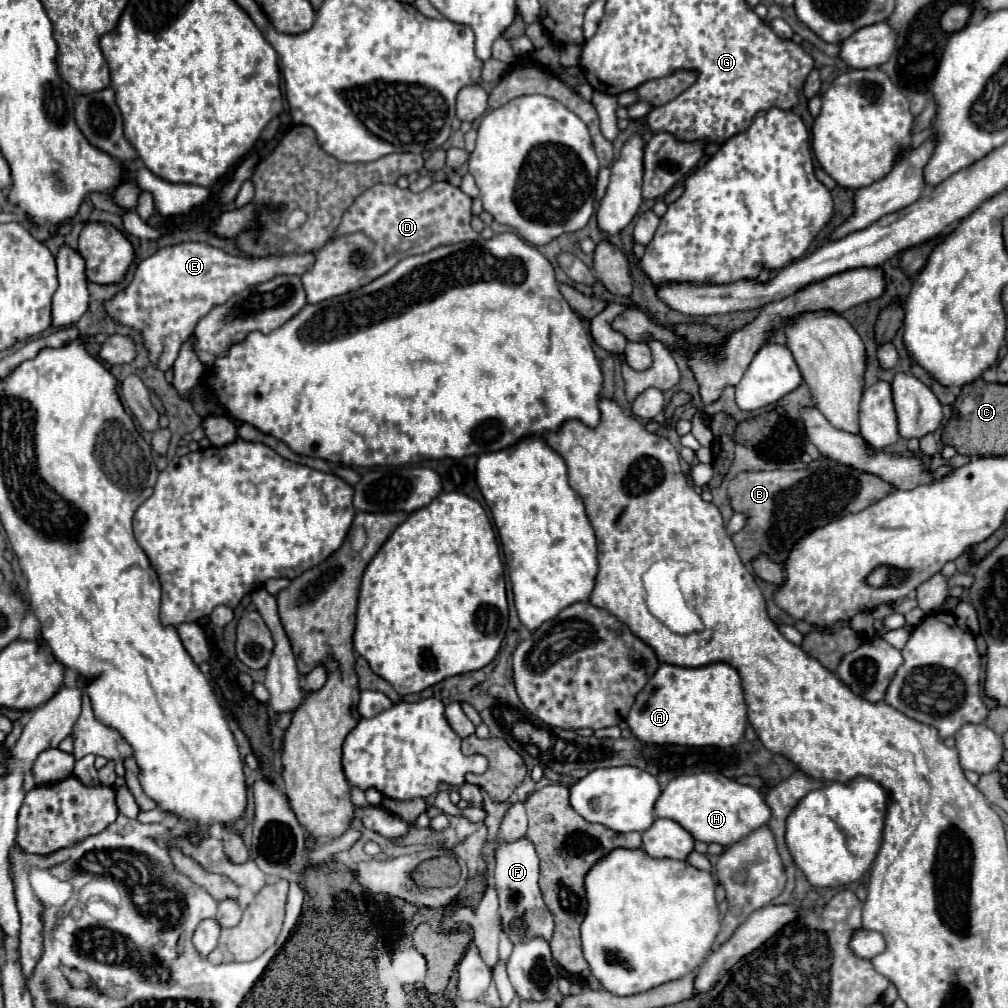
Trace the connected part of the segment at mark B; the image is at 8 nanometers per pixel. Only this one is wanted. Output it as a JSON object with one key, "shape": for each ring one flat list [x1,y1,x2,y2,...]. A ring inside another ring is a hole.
{"shape":[[844,465,830,469,798,469,798,471,764,471,764,473,740,473,728,485,734,511,748,515,748,523,738,531,732,541,744,563,756,555,766,553,770,559,784,563,792,543,810,531,846,513,862,511,874,501,886,497,892,485,876,475,860,473],[784,497,784,509,782,509]]}

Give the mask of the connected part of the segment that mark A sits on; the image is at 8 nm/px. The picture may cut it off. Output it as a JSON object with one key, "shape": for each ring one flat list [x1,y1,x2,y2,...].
{"shape":[[712,663,698,669,660,665,636,697,626,723,634,737,648,745,738,745,748,723,748,705,742,693,742,679,728,663]]}

